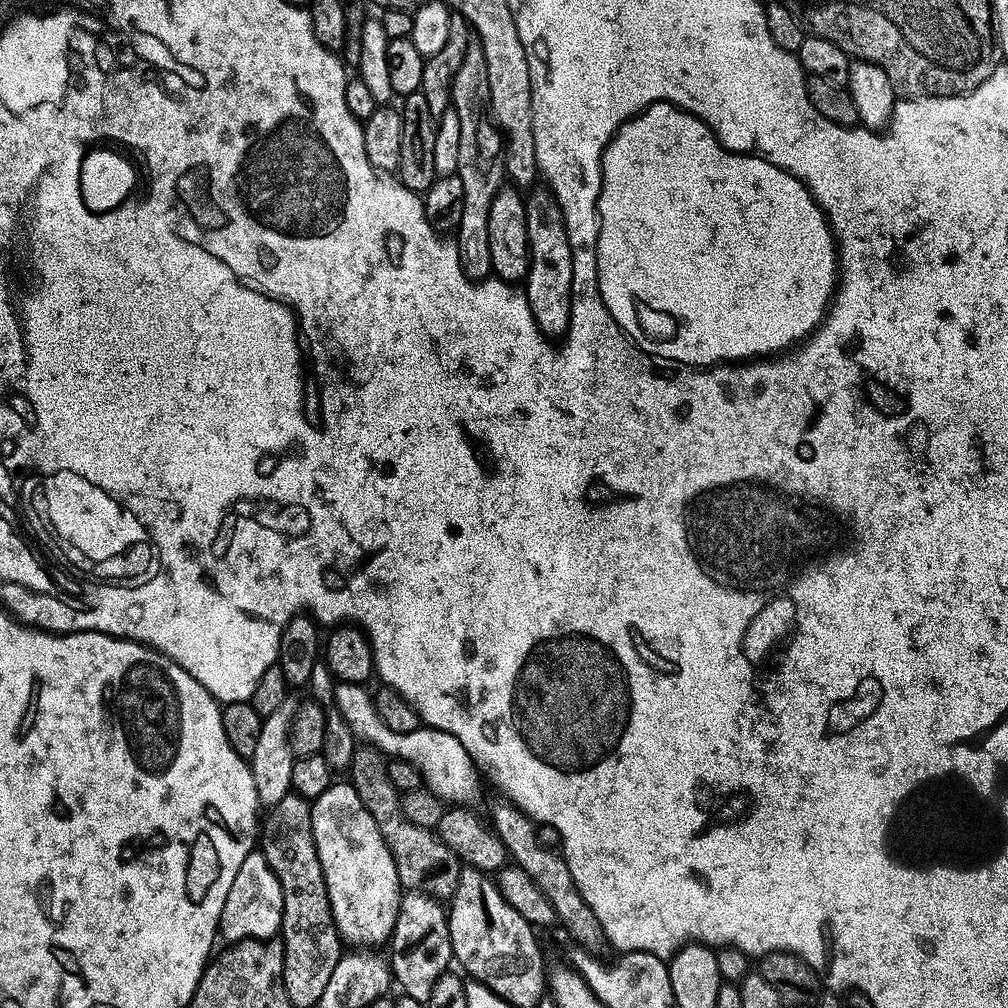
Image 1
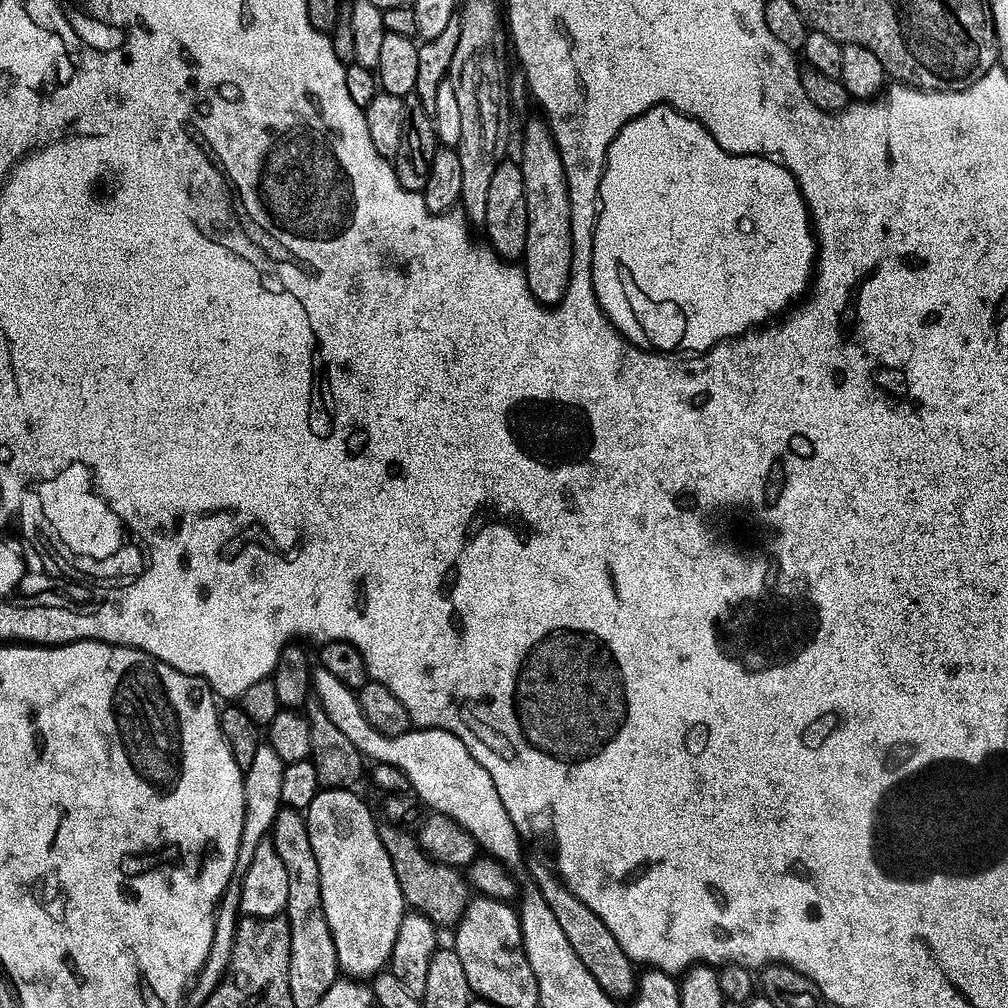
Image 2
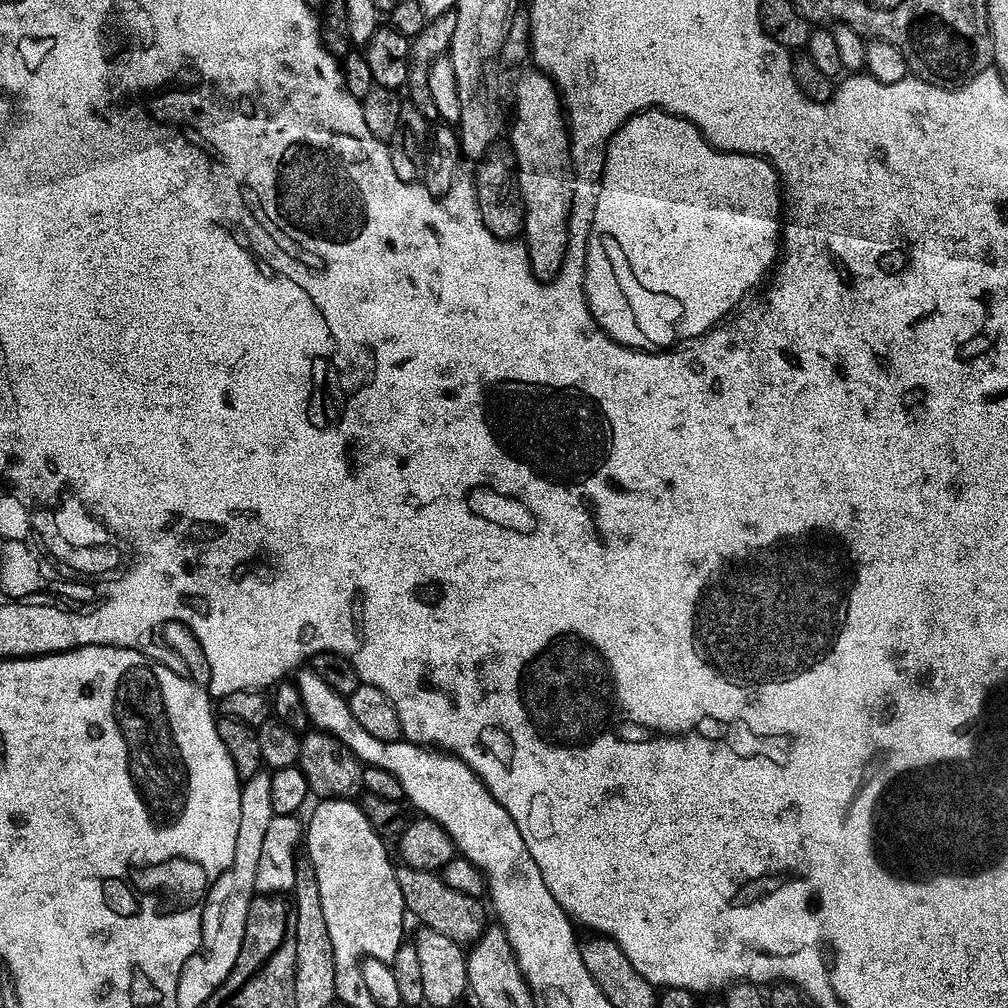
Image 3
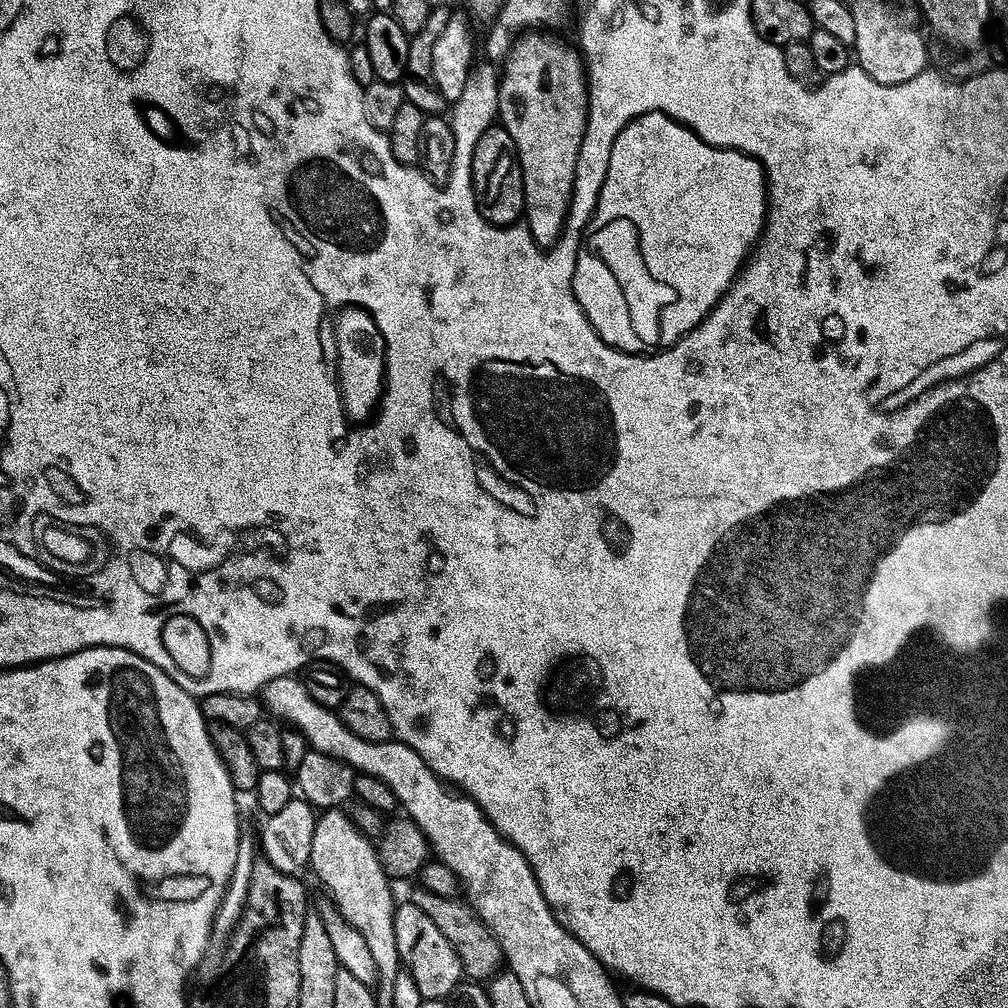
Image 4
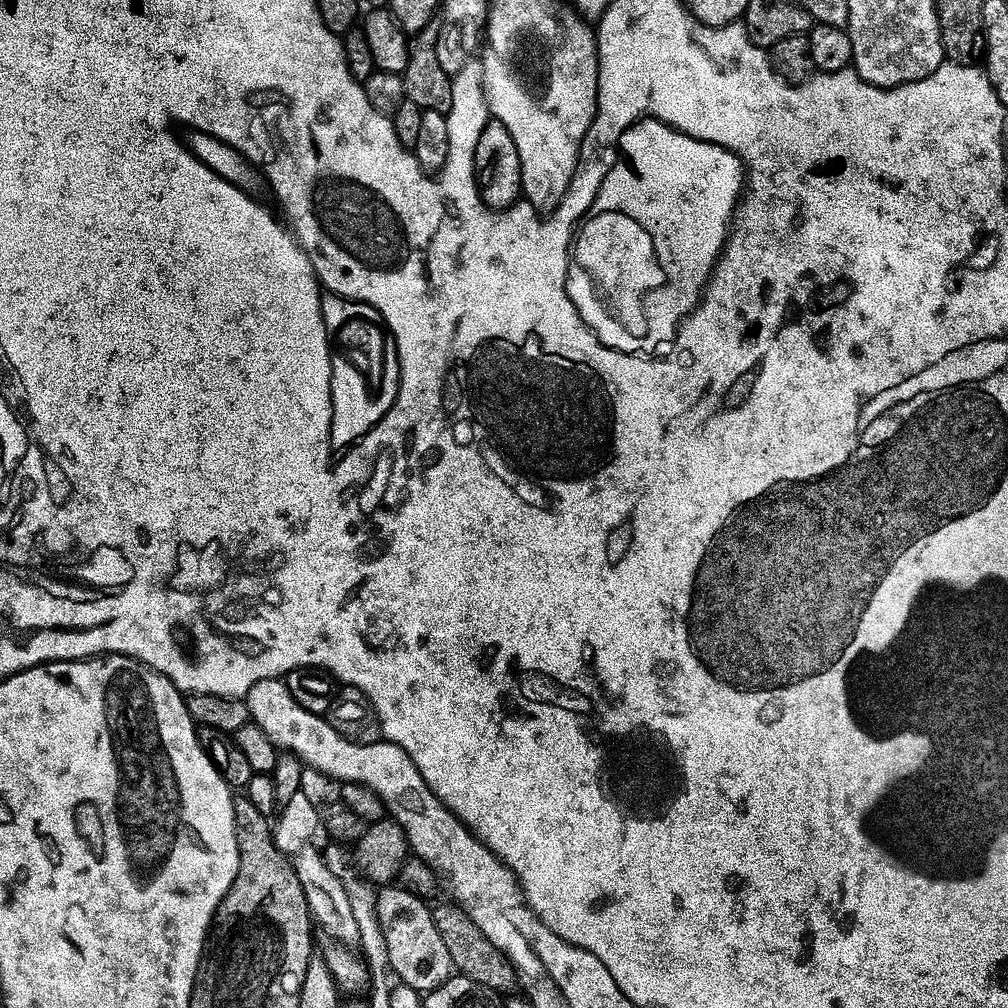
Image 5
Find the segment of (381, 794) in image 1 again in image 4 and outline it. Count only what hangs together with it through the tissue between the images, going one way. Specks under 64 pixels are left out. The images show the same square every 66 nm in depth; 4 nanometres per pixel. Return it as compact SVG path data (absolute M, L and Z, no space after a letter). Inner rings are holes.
M417 890L410 896L411 903L422 910L422 914L429 916L442 930L442 935L446 937L446 942L454 946L458 958L464 967L465 977L472 982L486 982L497 975L505 967L506 961L504 951L500 949L500 944L492 937L491 930L484 925L480 915L472 909L472 905L457 897L438 897L425 890Z

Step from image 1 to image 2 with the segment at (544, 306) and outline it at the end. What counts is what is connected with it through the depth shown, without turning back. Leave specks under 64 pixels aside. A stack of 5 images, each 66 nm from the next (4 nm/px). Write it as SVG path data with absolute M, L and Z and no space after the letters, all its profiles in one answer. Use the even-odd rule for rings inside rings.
M536 120L524 132L524 160L519 161L526 182L526 202L530 214L530 230L526 238L526 254L522 261L528 285L534 298L545 306L564 303L572 281L574 238L572 237L571 194L559 147L547 123Z

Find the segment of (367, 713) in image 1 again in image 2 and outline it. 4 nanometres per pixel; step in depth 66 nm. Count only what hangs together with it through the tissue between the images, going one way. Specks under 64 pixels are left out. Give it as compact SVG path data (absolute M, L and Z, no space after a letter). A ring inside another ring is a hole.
M317 667L315 669L314 696L315 699L320 699L317 700L319 707L324 708L331 722L338 726L338 730L342 734L350 738L350 742L358 748L363 757L377 764L398 766L398 770L402 770L402 774L406 774L406 778L410 778L412 792L425 809L432 808L428 810L435 815L445 816L458 822L458 826L462 826L462 830L466 830L475 838L477 844L480 845L481 853L487 854L498 863L512 866L512 864L523 862L524 844L520 841L522 833L510 818L506 806L502 806L502 798L498 798L498 786L494 786L494 778L490 778L490 774L486 770L482 770L482 766L478 766L478 762L470 754L470 750L466 750L466 746L462 746L462 742L458 738L454 738L454 734L439 730L413 730L401 736L387 736L376 732L374 726L370 726L370 722L366 722L366 718L362 714L359 695L342 682L338 682L338 678L334 678L334 674L330 674L330 670L325 668Z

